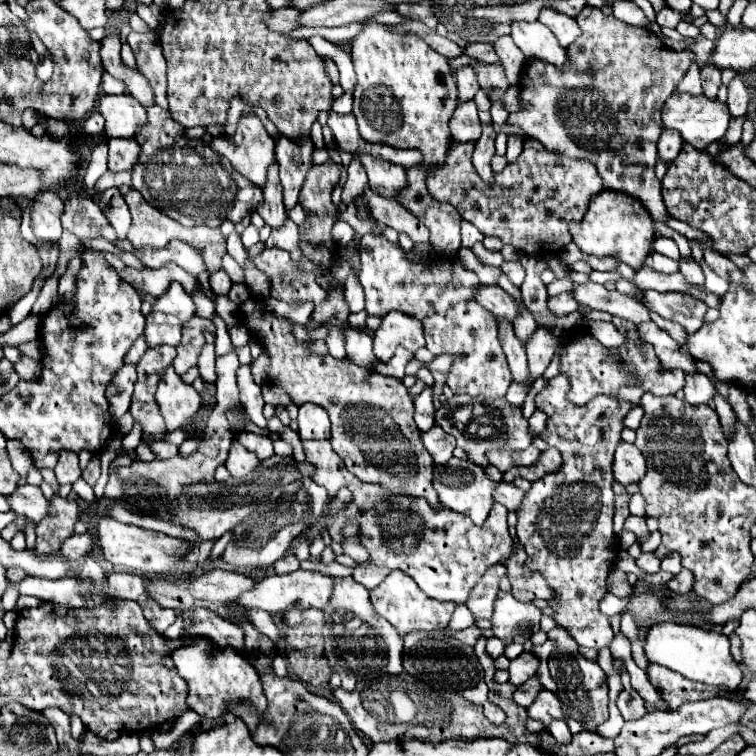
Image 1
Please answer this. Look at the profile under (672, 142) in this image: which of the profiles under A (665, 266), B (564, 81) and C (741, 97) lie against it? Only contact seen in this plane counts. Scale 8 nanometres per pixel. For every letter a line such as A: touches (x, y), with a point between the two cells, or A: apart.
A: apart
B: touches (657, 143)
C: apart

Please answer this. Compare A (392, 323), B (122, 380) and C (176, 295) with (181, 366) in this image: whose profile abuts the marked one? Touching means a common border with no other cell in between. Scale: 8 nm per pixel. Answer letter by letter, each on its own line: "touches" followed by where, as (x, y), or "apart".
A: apart
B: apart
C: touches (181, 330)

